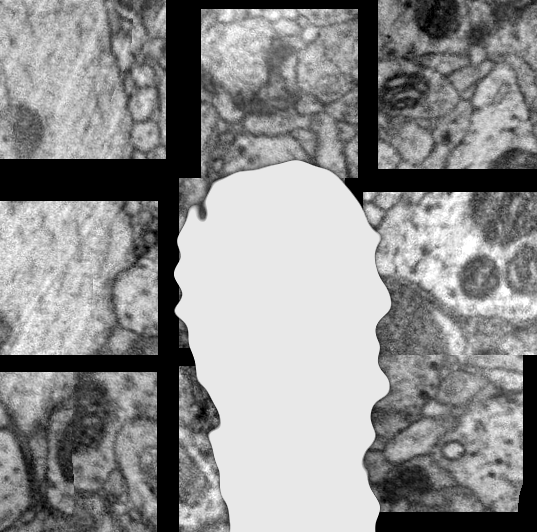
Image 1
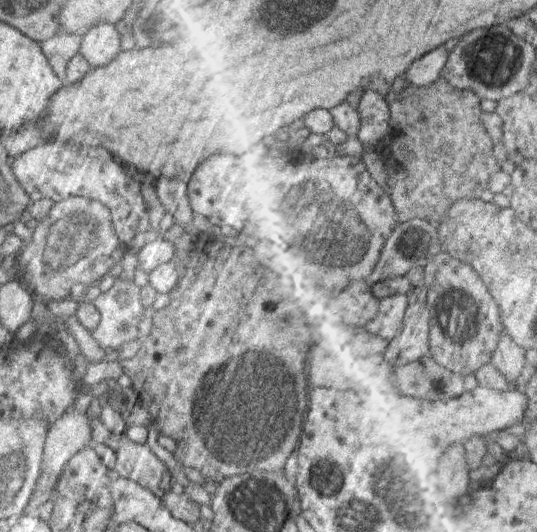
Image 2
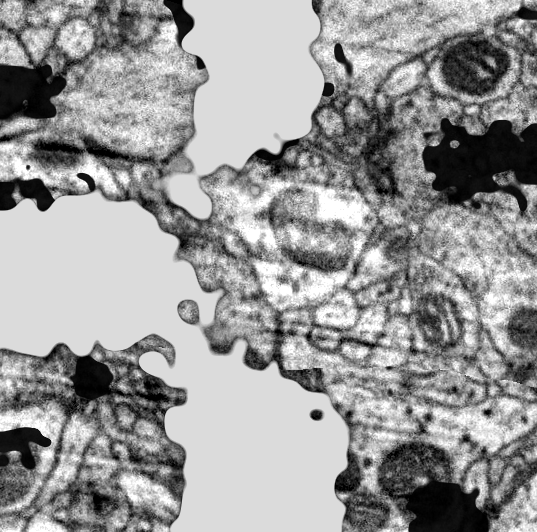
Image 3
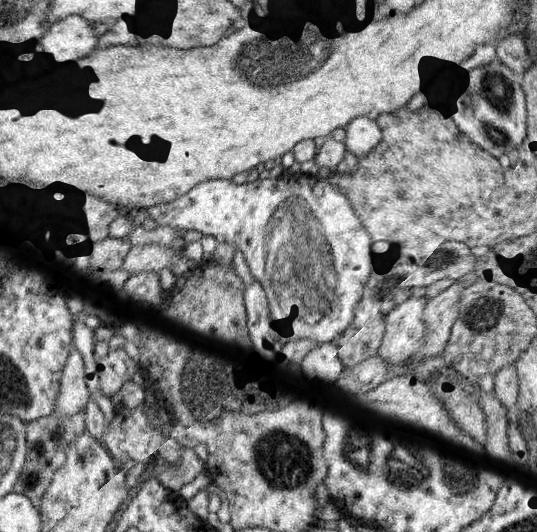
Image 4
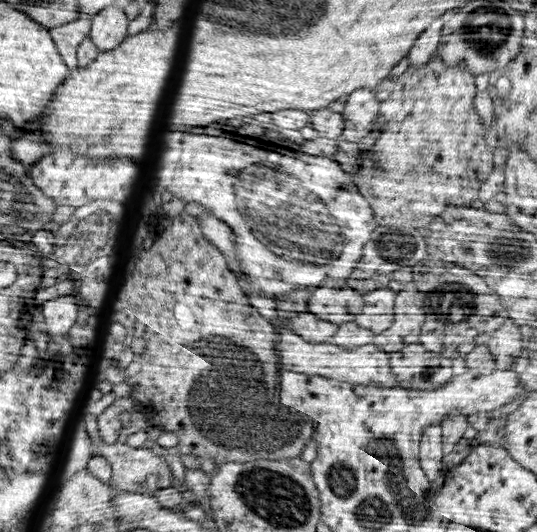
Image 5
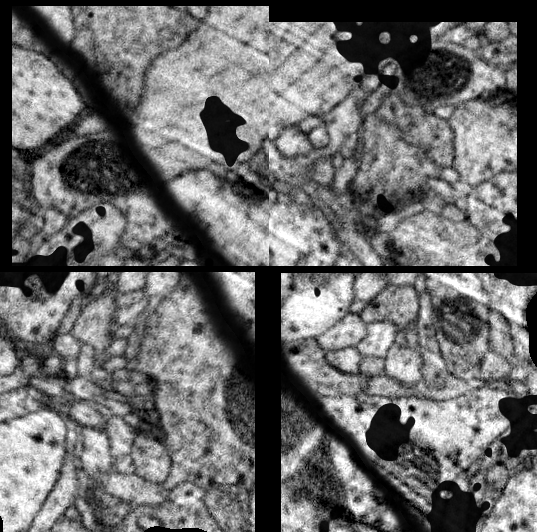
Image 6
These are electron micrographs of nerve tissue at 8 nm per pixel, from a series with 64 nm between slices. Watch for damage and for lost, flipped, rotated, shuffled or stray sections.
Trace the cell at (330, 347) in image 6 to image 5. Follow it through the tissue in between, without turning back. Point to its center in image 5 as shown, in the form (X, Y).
(338, 303)

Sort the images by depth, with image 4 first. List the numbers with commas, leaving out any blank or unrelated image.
4, 5, 2, 3, 1, 6

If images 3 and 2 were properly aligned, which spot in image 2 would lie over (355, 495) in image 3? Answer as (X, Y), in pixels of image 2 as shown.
(340, 500)

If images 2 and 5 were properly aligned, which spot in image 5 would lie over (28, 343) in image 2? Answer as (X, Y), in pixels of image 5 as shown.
(71, 364)

